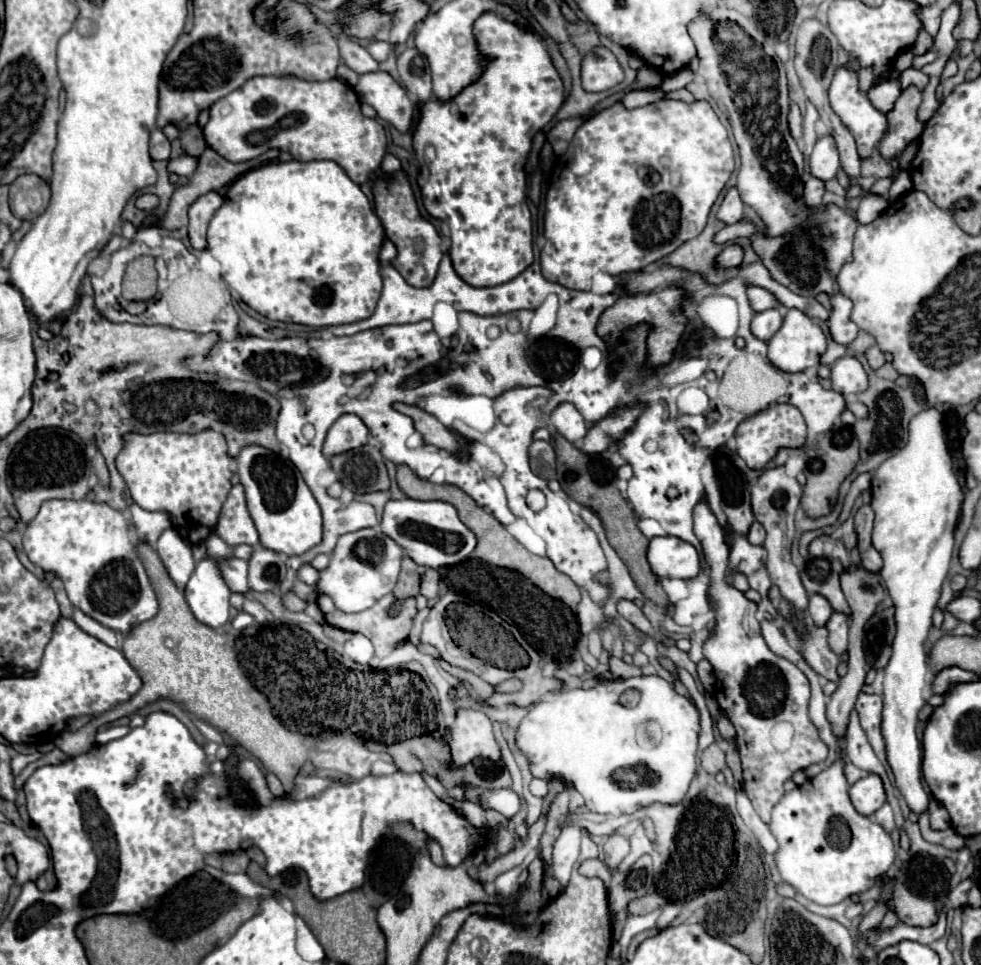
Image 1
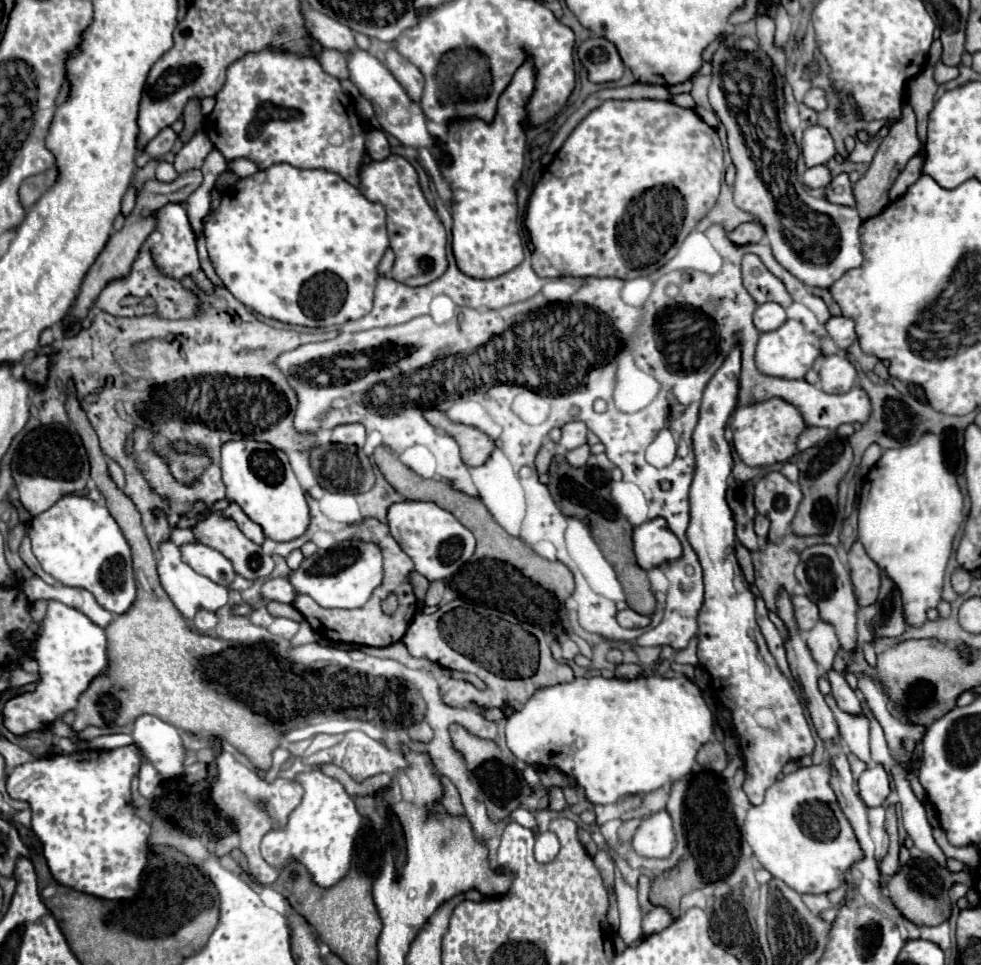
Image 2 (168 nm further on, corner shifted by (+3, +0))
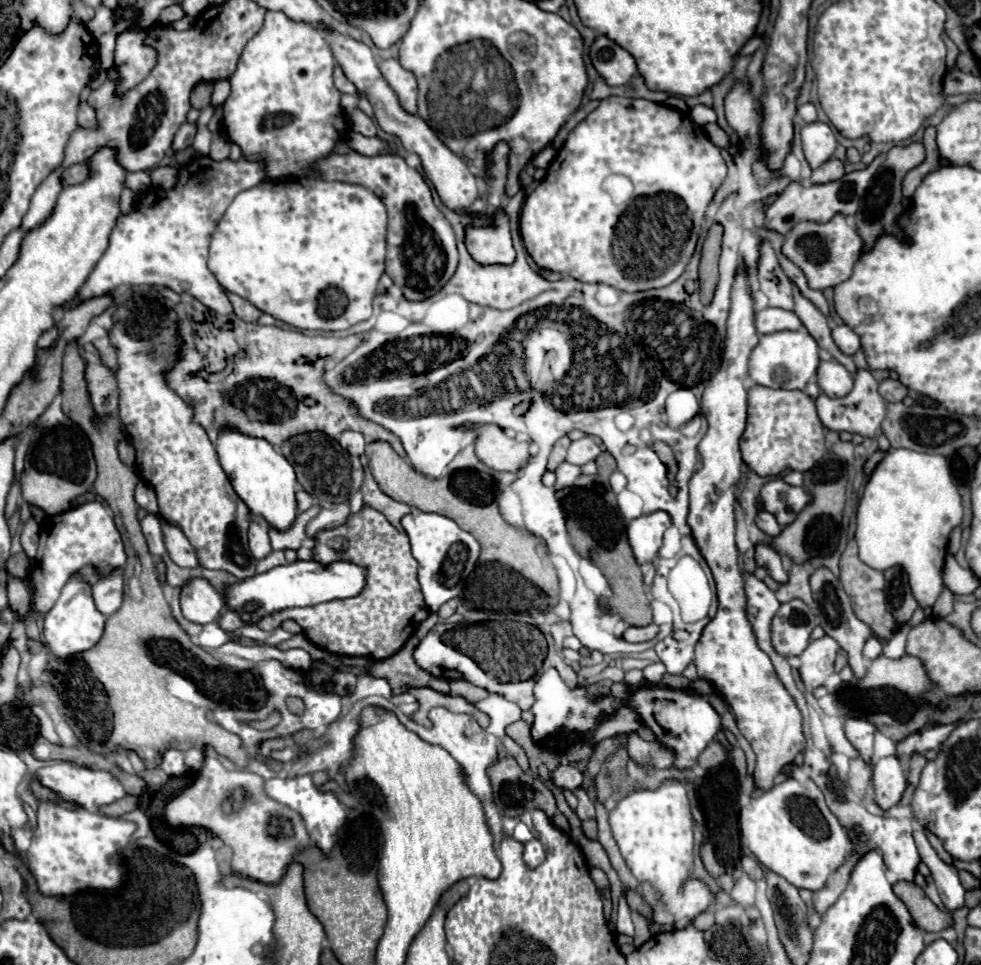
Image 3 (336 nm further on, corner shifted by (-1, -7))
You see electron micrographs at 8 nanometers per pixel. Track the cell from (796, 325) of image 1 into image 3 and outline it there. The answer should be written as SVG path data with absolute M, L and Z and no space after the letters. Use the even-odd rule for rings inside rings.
M778 331L760 337L750 355L750 377L758 385L772 389L804 389L810 377L816 373L818 365L818 343L808 331Z

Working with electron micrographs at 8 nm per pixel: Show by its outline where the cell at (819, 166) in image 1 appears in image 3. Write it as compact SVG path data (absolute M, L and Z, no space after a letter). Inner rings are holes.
M810 123L802 127L802 147L806 161L812 169L818 169L822 163L826 163L836 149L836 137L832 129L826 123Z

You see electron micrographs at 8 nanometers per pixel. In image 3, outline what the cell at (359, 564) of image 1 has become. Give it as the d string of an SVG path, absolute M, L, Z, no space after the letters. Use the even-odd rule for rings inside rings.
M296 561L292 565L280 565L270 569L268 573L254 575L250 579L244 579L238 585L232 585L226 593L228 607L242 611L242 607L248 601L258 601L260 609L252 615L244 613L244 619L250 623L256 623L260 617L272 611L288 609L288 607L310 607L318 603L328 603L336 599L350 599L358 597L364 591L368 571L356 563L350 561L334 561L330 565L322 565L318 561Z

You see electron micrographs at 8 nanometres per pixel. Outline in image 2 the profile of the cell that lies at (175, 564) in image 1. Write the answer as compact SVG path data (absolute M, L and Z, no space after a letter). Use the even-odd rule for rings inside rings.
M166 540L166 542L160 544L158 574L160 574L160 582L162 582L164 590L166 590L166 594L170 596L170 600L174 602L174 606L182 612L184 618L192 618L202 608L208 610L208 612L216 612L218 608L222 608L224 604L228 604L228 588L212 582L206 576L200 576L186 562L182 562L180 550L178 550L178 546L172 540Z

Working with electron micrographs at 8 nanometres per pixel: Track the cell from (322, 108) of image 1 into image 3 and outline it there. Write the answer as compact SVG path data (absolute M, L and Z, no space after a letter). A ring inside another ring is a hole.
M268 11L262 31L244 47L238 69L230 77L230 97L224 103L224 131L232 143L242 149L248 161L260 161L270 179L278 177L310 177L314 167L324 157L334 153L334 147L348 133L348 121L340 105L342 93L332 83L334 53L326 37L308 23L290 21L280 11Z

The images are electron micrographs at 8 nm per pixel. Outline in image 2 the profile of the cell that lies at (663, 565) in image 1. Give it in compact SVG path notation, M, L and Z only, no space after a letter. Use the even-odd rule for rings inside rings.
M652 518L640 526L634 526L632 540L638 566L644 570L654 568L662 562L672 562L682 554L680 540L668 530L664 518Z

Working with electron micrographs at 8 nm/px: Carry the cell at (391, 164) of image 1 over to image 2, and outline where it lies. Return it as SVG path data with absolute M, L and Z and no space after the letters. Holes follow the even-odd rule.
M370 130L366 134L366 152L372 160L384 160L390 156L390 146L382 130Z

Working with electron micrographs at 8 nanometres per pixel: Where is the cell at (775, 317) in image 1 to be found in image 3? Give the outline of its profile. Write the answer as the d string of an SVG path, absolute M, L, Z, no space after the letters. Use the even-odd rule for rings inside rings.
M764 309L756 315L756 331L758 333L778 333L786 329L800 329L802 321L796 317L794 311L784 311L784 309Z

